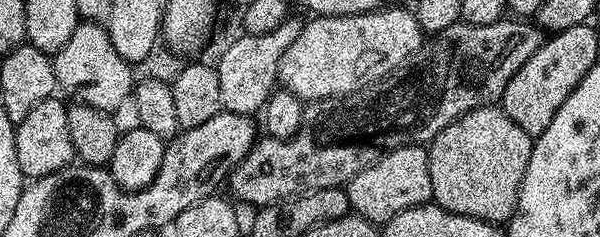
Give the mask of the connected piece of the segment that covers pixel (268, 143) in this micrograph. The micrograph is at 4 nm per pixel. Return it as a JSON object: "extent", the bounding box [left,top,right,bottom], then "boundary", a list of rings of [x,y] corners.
{"extent":[229,17,543,208],"boundary":[[[507,17],[492,25],[453,23],[391,75],[347,95],[307,102],[300,129],[292,138],[259,138],[244,161],[230,172],[229,194],[260,208],[281,199],[295,199],[308,191],[343,186],[383,153],[397,147],[429,144],[460,116],[477,107],[497,104],[516,69],[540,49],[543,41],[541,27],[518,17]]]}

